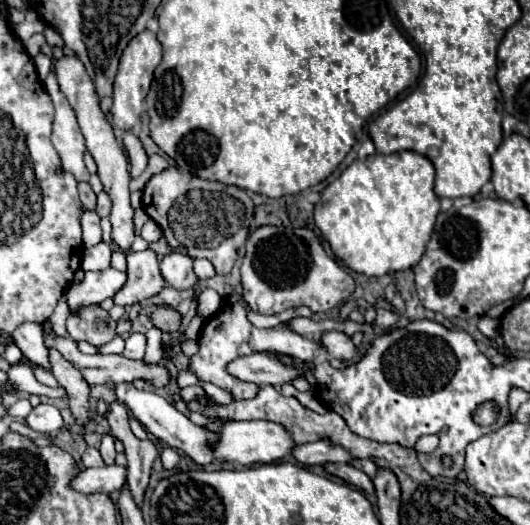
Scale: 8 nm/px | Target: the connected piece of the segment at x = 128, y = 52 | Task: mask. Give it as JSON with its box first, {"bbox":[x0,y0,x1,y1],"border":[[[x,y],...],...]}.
{"bbox":[111,30,161,130],"border":[[[151,30],[139,32],[123,50],[119,60],[119,70],[115,76],[115,92],[113,92],[113,106],[111,106],[111,118],[117,128],[129,130],[137,124],[139,110],[143,108],[145,96],[153,80],[153,70],[159,66],[159,62],[161,62],[161,44],[157,42],[155,32]]]}

